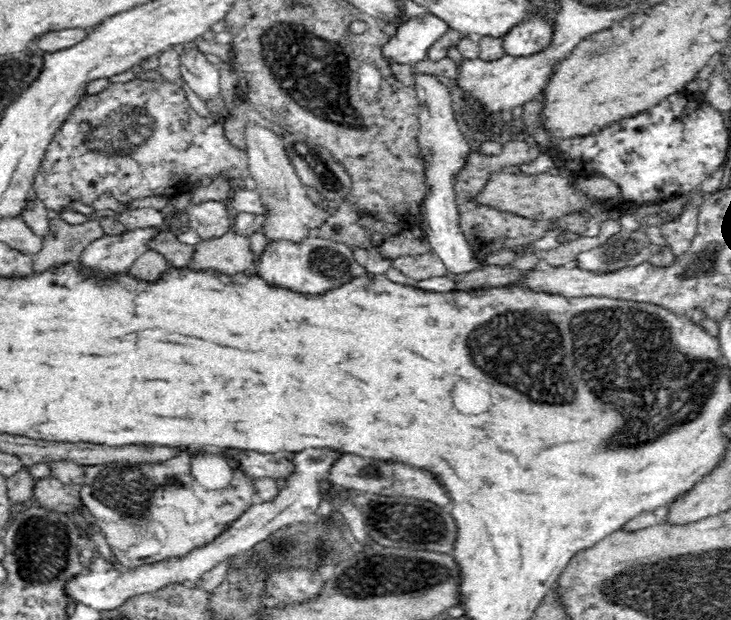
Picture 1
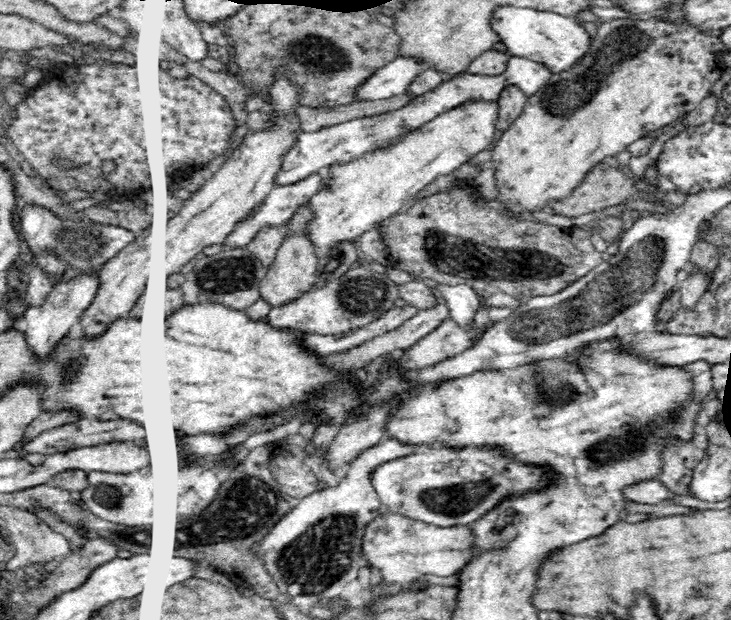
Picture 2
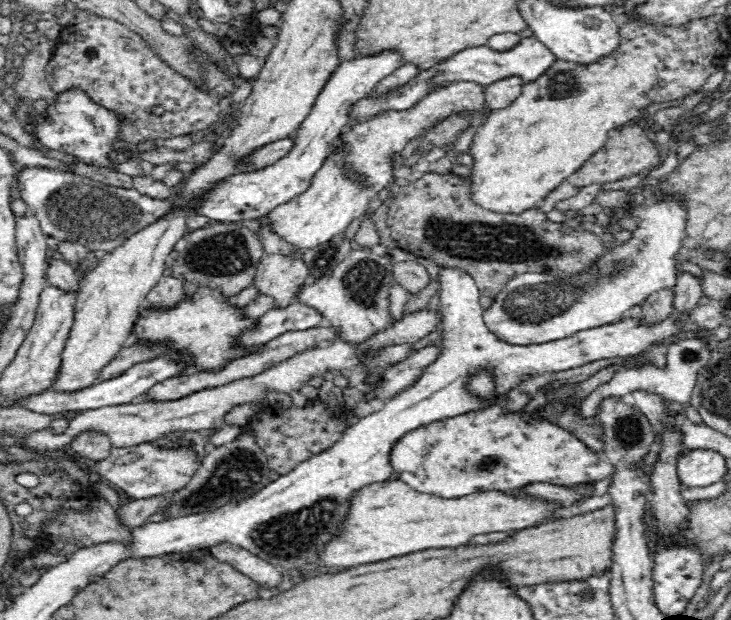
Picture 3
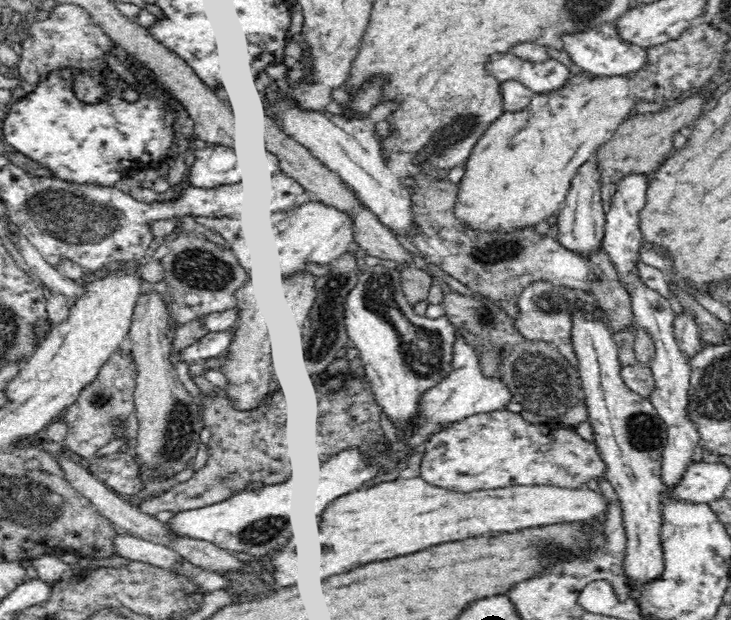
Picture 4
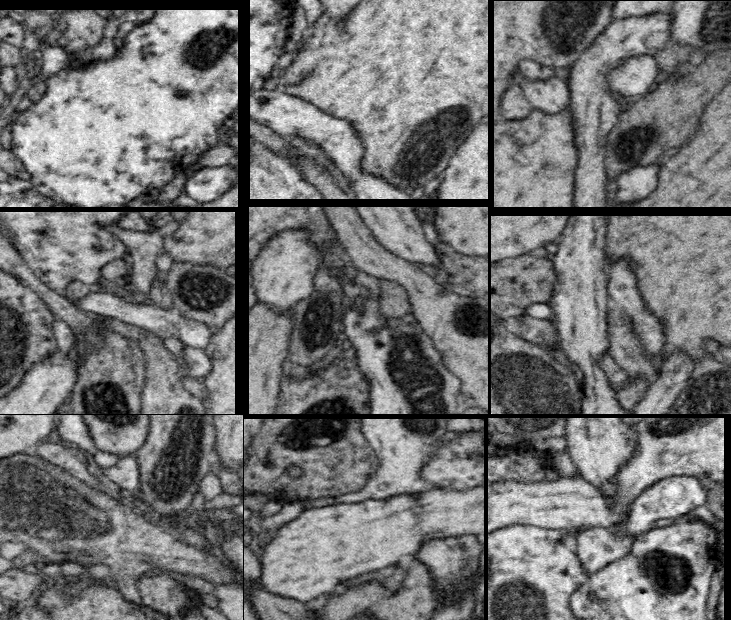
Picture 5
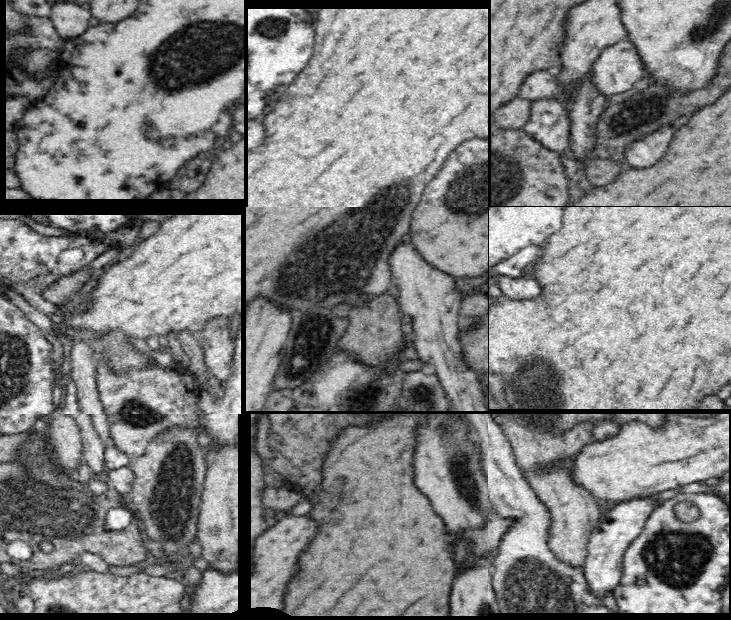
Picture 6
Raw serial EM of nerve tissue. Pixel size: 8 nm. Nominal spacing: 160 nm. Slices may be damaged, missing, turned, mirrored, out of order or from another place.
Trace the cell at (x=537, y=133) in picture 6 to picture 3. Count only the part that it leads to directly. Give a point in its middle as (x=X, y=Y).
(x=529, y=58)

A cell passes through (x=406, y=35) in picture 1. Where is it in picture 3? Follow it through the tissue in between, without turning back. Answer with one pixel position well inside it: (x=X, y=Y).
(x=251, y=195)

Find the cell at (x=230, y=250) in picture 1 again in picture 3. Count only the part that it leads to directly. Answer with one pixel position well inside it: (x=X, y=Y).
(x=224, y=255)

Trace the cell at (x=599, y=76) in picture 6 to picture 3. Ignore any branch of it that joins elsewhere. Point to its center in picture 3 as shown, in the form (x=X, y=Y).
(x=580, y=34)

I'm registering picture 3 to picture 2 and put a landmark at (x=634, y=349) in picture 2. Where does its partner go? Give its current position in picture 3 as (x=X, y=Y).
(x=635, y=324)

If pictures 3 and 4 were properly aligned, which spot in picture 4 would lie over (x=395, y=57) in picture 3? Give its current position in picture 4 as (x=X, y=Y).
(x=408, y=56)

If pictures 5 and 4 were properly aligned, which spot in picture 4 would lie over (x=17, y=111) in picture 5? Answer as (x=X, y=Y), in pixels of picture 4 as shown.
(x=5, y=103)

